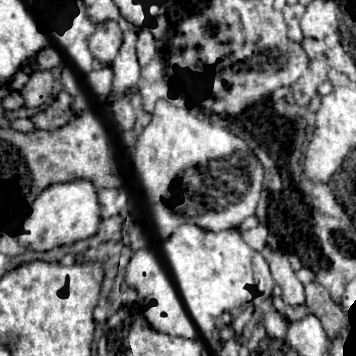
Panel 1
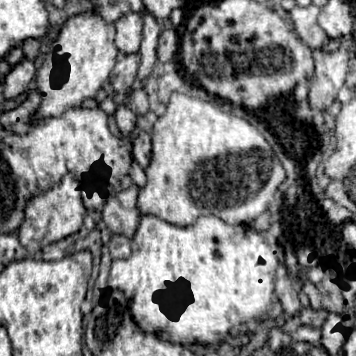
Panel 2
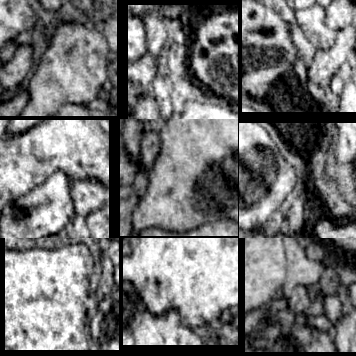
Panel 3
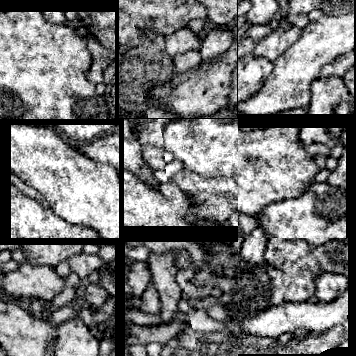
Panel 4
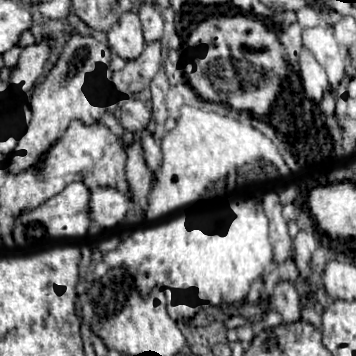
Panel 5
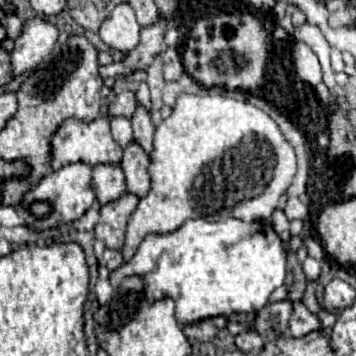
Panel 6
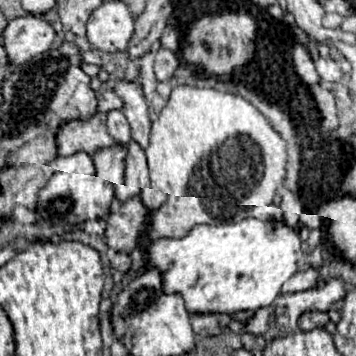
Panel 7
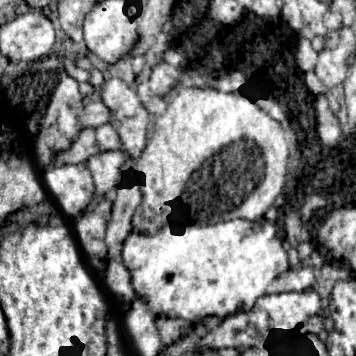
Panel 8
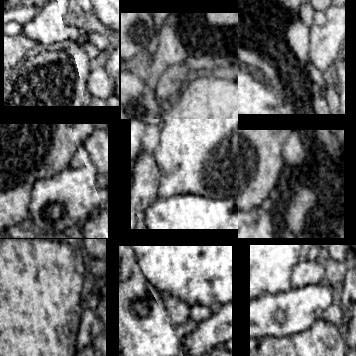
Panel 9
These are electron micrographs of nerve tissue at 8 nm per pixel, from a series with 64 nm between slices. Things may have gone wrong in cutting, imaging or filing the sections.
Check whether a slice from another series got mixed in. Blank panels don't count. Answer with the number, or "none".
4

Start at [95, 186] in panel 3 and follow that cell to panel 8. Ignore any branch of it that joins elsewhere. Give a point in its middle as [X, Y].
[106, 166]

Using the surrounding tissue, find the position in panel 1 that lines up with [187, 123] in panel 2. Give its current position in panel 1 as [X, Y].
[169, 131]

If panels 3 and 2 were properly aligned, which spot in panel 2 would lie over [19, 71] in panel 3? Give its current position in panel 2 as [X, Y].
[23, 73]

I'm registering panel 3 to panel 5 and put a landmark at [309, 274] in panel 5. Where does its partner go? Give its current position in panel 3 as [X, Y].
[325, 287]

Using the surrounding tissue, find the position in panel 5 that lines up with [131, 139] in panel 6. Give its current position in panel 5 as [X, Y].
[135, 151]

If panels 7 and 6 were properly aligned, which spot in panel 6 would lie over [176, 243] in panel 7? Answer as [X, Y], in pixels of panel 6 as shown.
[162, 237]

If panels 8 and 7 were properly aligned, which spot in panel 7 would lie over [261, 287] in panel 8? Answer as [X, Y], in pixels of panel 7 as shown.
[280, 280]

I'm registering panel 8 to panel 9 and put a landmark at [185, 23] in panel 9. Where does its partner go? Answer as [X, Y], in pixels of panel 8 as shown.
[177, 26]

